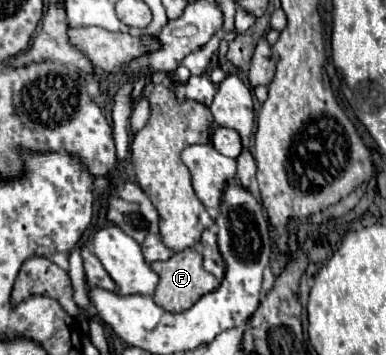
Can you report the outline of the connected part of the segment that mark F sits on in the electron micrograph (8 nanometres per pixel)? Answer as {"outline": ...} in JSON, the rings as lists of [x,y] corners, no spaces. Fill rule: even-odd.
{"outline":[[[194,248],[178,252],[170,260],[166,260],[166,262],[152,262],[150,266],[160,276],[154,300],[156,300],[156,304],[160,308],[164,308],[168,312],[188,310],[190,306],[194,306],[194,302],[198,302],[198,298],[202,298],[202,294],[214,292],[218,288],[218,282],[220,282],[218,278],[214,278],[210,272],[204,270],[204,266],[202,266],[202,254],[196,252]]]}

